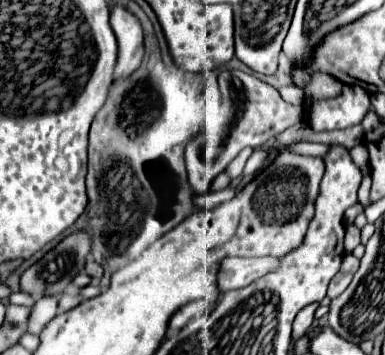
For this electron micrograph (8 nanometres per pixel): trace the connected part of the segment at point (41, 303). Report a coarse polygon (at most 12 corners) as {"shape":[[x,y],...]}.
{"shape":[[42,297],[34,303],[28,331],[40,333],[56,315],[58,297]]}

